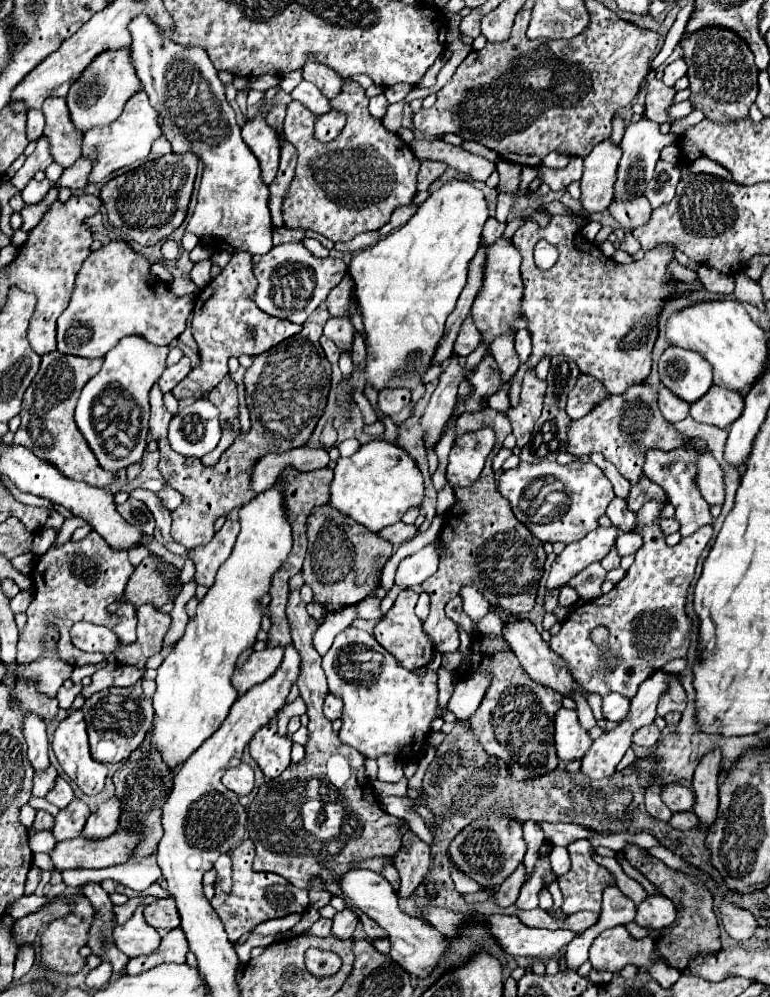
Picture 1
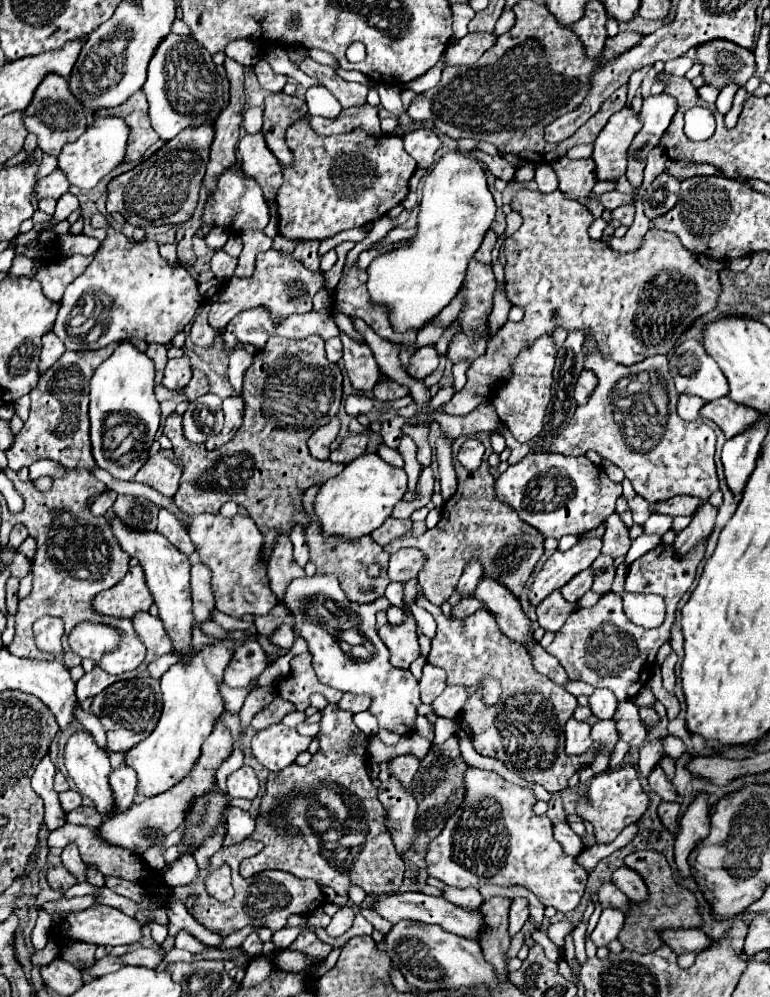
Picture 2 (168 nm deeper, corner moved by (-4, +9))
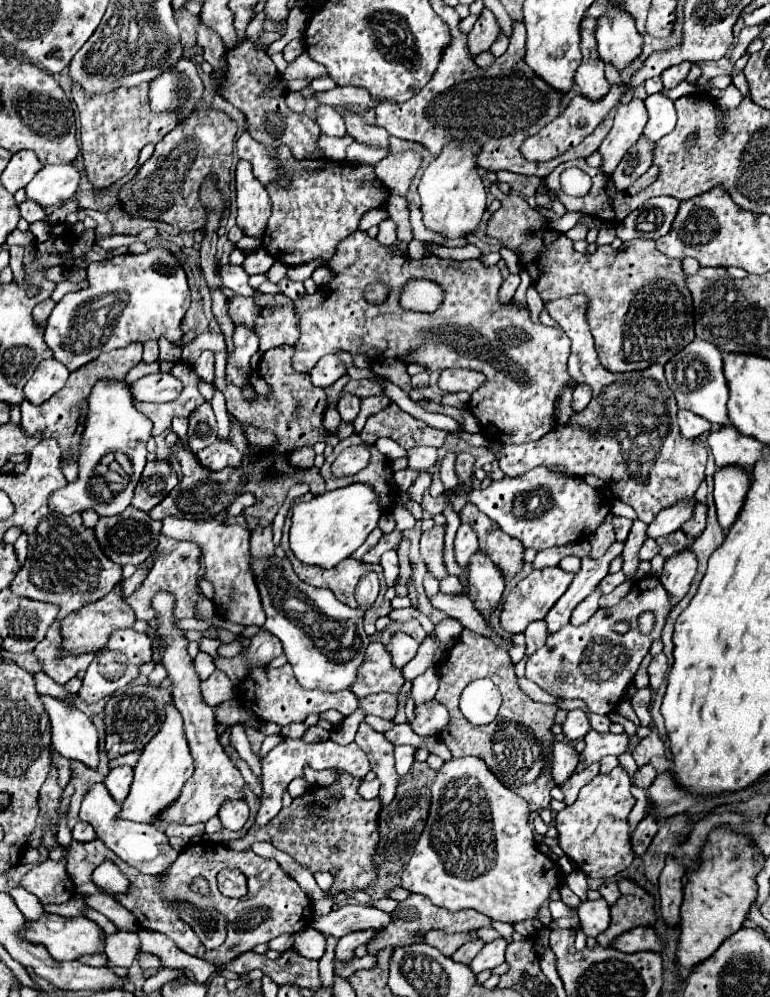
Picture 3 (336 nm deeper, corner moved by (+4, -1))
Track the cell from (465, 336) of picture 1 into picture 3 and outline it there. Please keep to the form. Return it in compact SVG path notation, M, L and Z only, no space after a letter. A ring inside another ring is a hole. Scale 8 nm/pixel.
M461 368L443 370L439 376L439 388L443 392L469 392L469 394L473 394L483 382L485 382L485 376L481 372L461 370Z

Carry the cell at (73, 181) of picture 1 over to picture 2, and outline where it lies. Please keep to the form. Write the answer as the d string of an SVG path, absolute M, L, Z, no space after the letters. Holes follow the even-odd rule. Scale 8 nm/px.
M55 170L51 172L49 176L41 178L37 182L37 198L45 198L45 196L51 196L51 198L59 198L61 194L65 194L69 190L69 180L65 176L63 170Z

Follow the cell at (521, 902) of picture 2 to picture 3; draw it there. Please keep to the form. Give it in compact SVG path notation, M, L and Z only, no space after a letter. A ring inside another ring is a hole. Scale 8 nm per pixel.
M501 938L501 940L495 940L491 944L485 944L481 954L477 954L467 966L473 974L479 974L483 970L493 970L497 968L499 964L505 962L505 948L507 948L507 942Z

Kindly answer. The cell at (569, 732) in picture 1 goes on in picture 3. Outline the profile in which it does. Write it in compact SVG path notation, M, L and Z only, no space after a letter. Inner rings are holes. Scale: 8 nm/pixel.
M557 742L553 746L551 776L553 776L553 782L557 786L567 782L567 778L575 772L577 764L579 764L579 754L577 754L577 750L569 742Z

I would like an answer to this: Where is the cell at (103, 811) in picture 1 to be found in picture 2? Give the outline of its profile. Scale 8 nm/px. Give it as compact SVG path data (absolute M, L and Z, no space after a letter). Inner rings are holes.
M129 766L113 770L109 774L109 784L111 784L111 790L113 790L113 800L117 804L113 808L113 812L115 814L125 812L133 804L133 798L135 798L135 792L137 792L135 770L129 768Z

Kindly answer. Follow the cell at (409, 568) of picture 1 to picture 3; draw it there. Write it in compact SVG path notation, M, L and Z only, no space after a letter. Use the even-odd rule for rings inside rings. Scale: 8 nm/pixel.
M389 550L381 556L381 566L383 566L383 574L387 580L387 586L393 586L395 578L399 576L399 560L397 560L397 552Z

